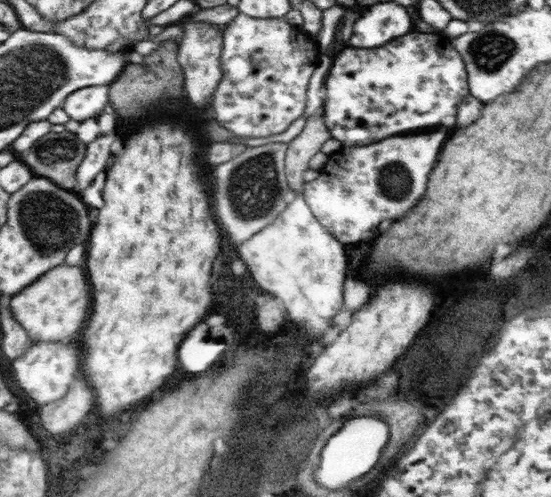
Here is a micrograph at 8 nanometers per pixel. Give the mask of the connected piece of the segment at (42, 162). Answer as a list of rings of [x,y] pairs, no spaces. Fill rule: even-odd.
[[[67,129],[61,133],[49,132],[40,141],[41,157],[37,142],[23,160],[37,175],[53,179],[65,189],[77,189],[80,183],[78,171],[87,157],[88,144]]]

